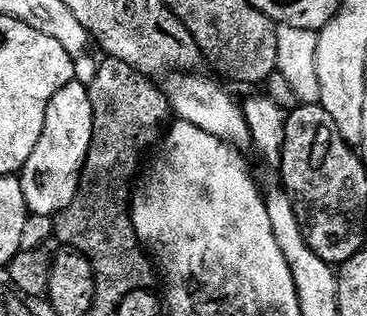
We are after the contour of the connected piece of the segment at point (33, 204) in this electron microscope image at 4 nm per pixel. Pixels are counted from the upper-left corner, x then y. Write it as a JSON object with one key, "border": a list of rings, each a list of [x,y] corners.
{"border":[[[72,78],[65,87],[57,90],[57,94],[53,94],[53,98],[47,103],[47,113],[45,114],[45,124],[41,130],[41,138],[37,142],[33,154],[29,154],[29,162],[25,162],[21,173],[23,193],[25,194],[25,202],[30,215],[54,217],[56,214],[64,212],[73,202],[73,198],[79,192],[79,180],[83,176],[83,163],[87,161],[92,136],[93,110],[91,93],[88,85]]]}

